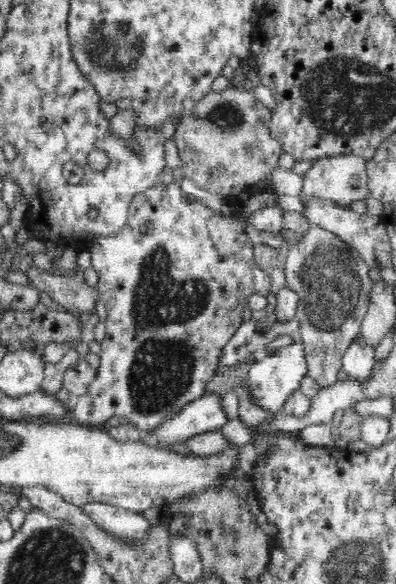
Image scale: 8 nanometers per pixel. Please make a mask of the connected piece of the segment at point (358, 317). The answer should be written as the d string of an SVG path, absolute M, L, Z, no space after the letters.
M311 224L295 244L289 245L285 264L286 286L297 295L295 317L300 327L298 335L303 340L306 350L307 375L314 380L320 390L334 387L338 383L338 373L340 373L344 353L348 345L357 339L374 285L368 276L369 270L370 266L350 244L320 224Z

